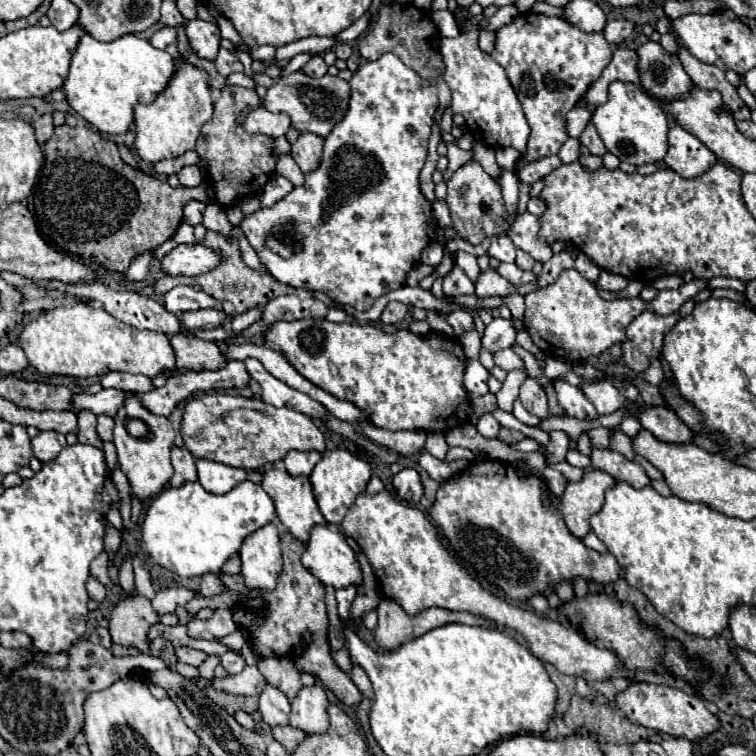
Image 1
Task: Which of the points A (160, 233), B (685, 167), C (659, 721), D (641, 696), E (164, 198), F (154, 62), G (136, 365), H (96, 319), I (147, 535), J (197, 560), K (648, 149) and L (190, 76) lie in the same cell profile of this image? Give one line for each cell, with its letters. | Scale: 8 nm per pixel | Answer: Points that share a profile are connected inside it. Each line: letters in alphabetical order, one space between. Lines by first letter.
A E
B
C D
F
G H
I J
K
L

